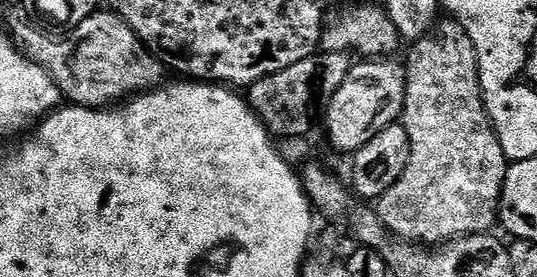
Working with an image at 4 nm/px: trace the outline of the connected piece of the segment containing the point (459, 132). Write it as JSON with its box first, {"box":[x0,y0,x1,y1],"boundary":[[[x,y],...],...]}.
{"box":[376,16,511,227],"boundary":[[[445,16],[434,22],[432,30],[414,41],[408,48],[410,48],[409,59],[404,59],[403,62],[406,72],[406,98],[399,122],[405,126],[407,136],[410,137],[411,156],[407,168],[403,168],[403,176],[399,180],[395,180],[395,184],[391,184],[391,188],[387,188],[387,192],[382,198],[376,199],[377,215],[383,220],[390,220],[389,218],[485,218],[487,225],[496,227],[499,222],[501,189],[511,163],[503,152],[503,144],[499,144],[499,136],[493,130],[489,117],[485,115],[475,44],[471,44],[471,36],[467,36],[465,29],[454,18]]]}

